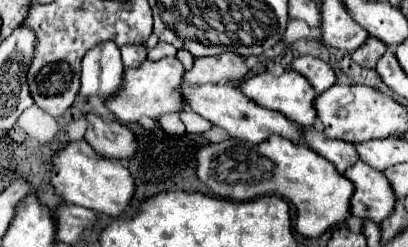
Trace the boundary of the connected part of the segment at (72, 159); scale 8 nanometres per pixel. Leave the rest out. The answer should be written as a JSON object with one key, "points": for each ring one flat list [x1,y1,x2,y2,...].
{"points":[[85,140,69,144,69,148,61,150,53,158,53,162,55,170,51,176,51,184,65,202,109,216,121,216,123,212,127,212,127,208,131,208,131,200,135,194,135,180,129,174,129,170,117,160,105,160,99,154,95,154]]}

